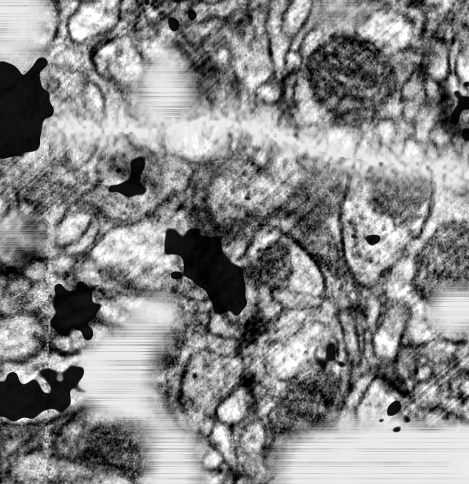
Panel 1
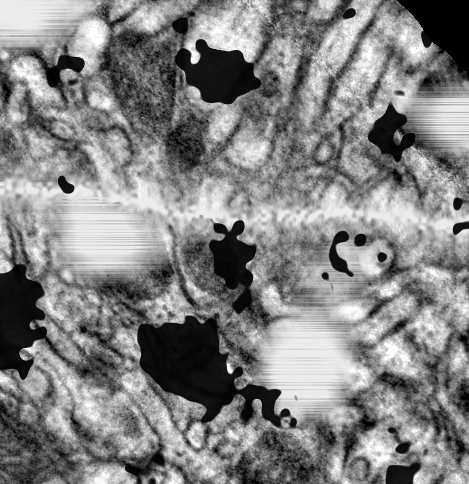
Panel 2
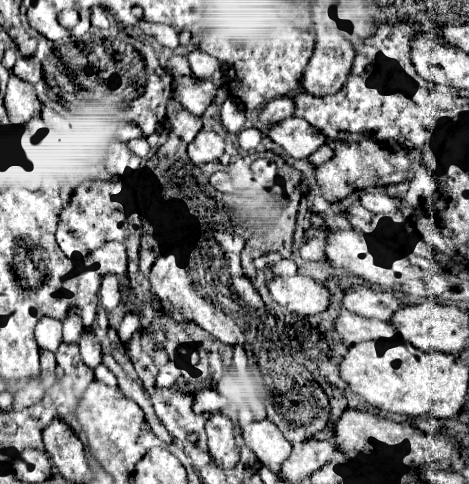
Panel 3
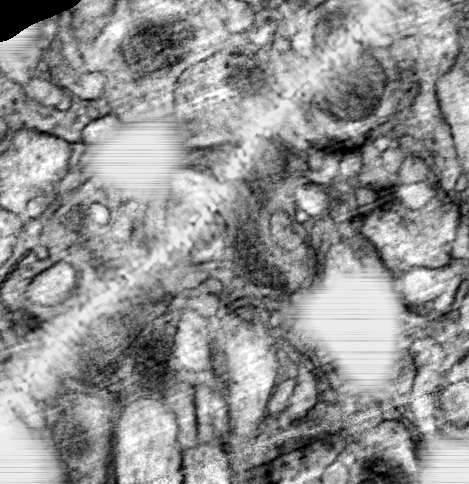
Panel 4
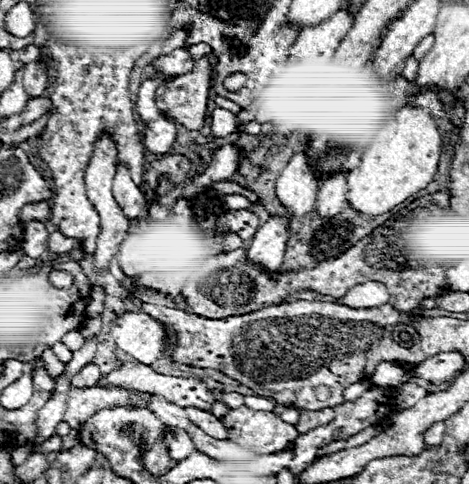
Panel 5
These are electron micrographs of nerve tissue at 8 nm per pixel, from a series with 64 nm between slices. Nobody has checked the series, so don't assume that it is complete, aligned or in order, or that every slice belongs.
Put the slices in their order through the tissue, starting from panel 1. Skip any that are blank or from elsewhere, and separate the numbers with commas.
1, 4, 3, 2, 5

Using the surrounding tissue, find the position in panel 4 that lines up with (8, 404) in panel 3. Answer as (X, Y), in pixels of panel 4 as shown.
(19, 68)

